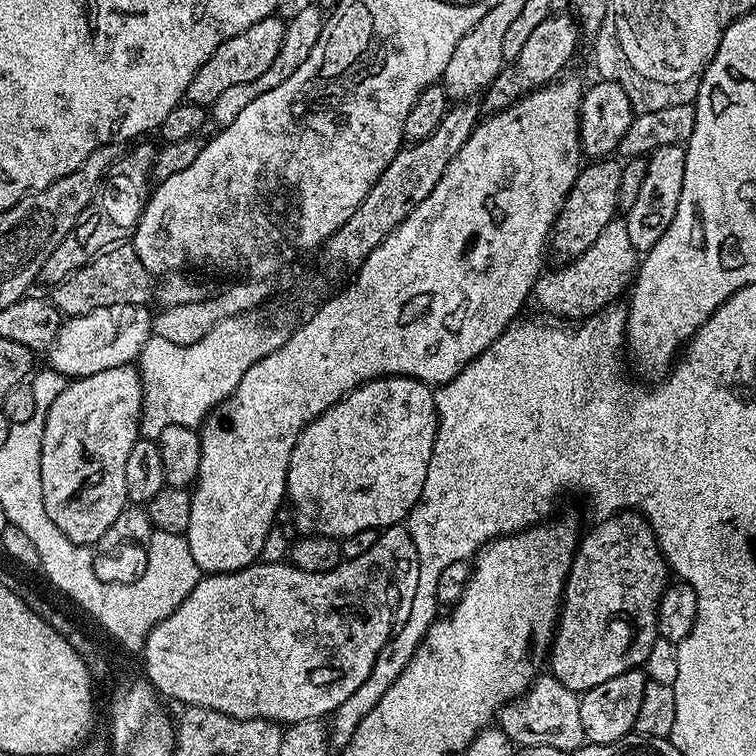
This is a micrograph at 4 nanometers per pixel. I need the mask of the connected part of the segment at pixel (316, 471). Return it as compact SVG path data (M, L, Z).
M378 376L366 380L359 387L352 389L347 395L341 396L336 403L329 405L316 420L312 420L300 431L294 450L290 454L288 467L288 494L296 502L296 508L313 524L315 531L321 536L343 538L350 534L358 534L358 530L374 528L388 530L393 527L392 519L396 516L396 491L400 488L400 476L408 472L408 464L413 464L416 470L423 469L426 463L426 446L431 445L436 434L436 413L434 411L434 392L427 383L414 380L410 376Z

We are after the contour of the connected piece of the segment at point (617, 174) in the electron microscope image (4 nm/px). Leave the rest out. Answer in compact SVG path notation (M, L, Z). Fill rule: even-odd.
M600 158L589 164L592 164L589 168L588 165L581 167L554 225L554 248L563 249L565 257L568 258L576 257L586 251L602 228L618 212L618 192L622 179L621 161L616 158Z

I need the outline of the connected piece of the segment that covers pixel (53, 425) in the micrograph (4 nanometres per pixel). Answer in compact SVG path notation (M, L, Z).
M124 364L121 368L102 370L98 374L82 376L65 384L68 385L53 398L48 412L43 413L44 429L40 435L40 478L43 502L46 506L46 514L50 516L54 526L58 526L58 530L62 530L62 534L66 534L66 538L70 538L76 544L92 546L100 541L102 534L106 534L106 530L110 530L110 526L114 526L114 518L118 518L118 514L122 514L122 510L129 503L126 494L126 457L130 455L130 450L134 450L134 442L141 439L140 413L144 406L144 381L139 367Z

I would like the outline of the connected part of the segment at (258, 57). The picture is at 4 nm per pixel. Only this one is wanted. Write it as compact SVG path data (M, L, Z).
M273 14L250 26L242 34L234 34L234 38L222 42L218 50L214 50L214 54L210 54L206 62L202 62L198 74L190 78L187 103L211 106L226 90L230 90L230 86L238 86L241 82L254 82L254 78L266 74L266 70L274 66L274 58L278 58L282 50L285 29L285 21L279 15Z

